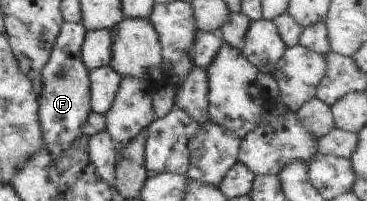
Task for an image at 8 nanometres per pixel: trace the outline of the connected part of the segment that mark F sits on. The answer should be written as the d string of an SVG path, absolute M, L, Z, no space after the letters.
M63 22L56 37L50 60L41 72L38 96L38 118L45 148L57 159L78 137L91 110L89 70L81 59L81 48L87 30L80 23Z

